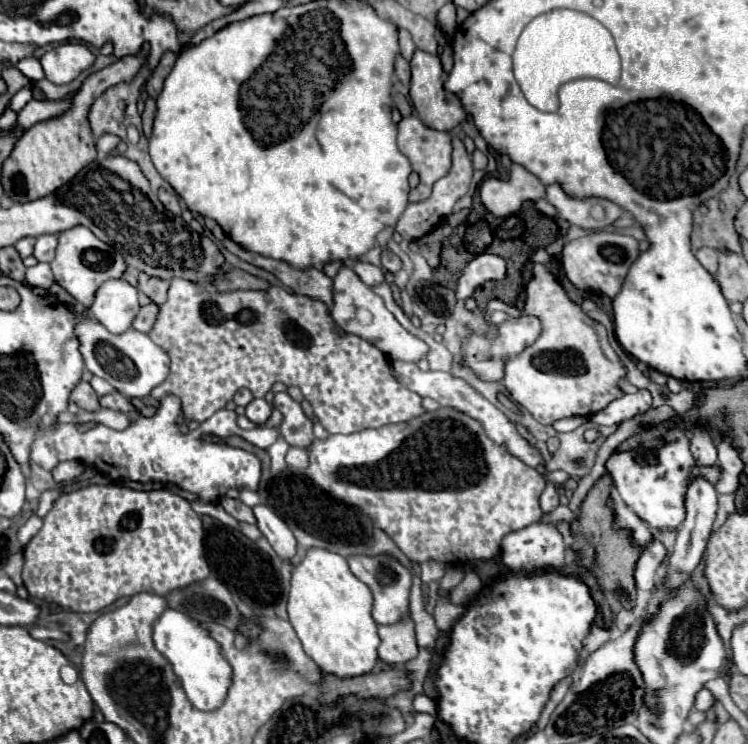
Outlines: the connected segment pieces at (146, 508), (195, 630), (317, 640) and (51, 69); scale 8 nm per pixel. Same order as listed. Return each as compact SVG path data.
M88 485L82 487L78 491L72 493L64 493L54 501L54 507L48 511L48 515L44 517L44 527L32 537L32 541L26 545L24 549L24 571L22 571L22 579L24 585L30 593L32 599L44 599L50 601L62 609L68 611L78 611L78 613L86 613L86 611L102 611L104 607L112 605L116 599L120 597L132 597L136 593L158 593L158 595L168 595L174 589L182 589L188 587L190 583L198 583L202 579L206 579L210 575L210 567L208 561L204 557L204 529L202 519L198 517L190 503L180 497L178 493L166 493L168 489L158 489L162 493L144 493L144 491L136 491L136 489L128 489L128 487L118 487L118 485Z
M166 609L152 627L152 641L154 647L172 665L180 687L196 709L216 711L218 707L222 707L232 683L232 667L222 655L222 647L218 647L218 643L210 639L210 633L196 619L182 615L182 611Z
M312 547L292 569L288 617L302 647L316 665L336 677L366 675L378 661L378 625L372 619L370 587L354 577L346 559L338 553Z
M62 43L48 49L40 59L46 79L56 85L74 81L84 69L94 65L94 61L96 57L84 43Z

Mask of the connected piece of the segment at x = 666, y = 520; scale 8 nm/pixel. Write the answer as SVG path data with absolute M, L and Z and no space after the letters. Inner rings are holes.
M672 427L666 435L666 445L660 447L656 451L656 465L640 465L634 459L634 453L614 453L608 463L606 469L612 473L614 485L618 495L622 497L622 501L640 517L644 519L654 531L676 531L676 527L684 521L686 511L684 511L684 493L686 493L686 477L690 471L690 477L698 477L704 475L708 481L716 483L716 479L720 477L720 469L718 467L696 467L694 465L694 457L688 449L688 437L686 431L680 427Z

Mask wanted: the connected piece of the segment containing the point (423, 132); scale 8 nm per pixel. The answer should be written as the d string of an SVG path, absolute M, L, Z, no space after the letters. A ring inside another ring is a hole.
M404 117L398 123L398 147L400 151L410 159L412 169L420 175L420 185L416 189L410 191L410 201L422 201L430 195L432 185L444 177L452 165L450 153L452 153L452 145L450 145L450 133L446 131L434 131L432 127L426 127L426 123L422 123L418 117Z

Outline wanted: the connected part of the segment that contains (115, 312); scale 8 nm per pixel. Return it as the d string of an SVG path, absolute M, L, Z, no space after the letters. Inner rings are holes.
M108 279L102 283L90 307L92 315L110 333L124 333L130 329L138 309L138 289L124 279Z

